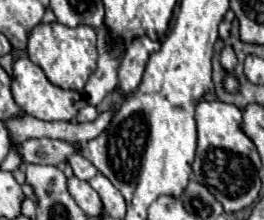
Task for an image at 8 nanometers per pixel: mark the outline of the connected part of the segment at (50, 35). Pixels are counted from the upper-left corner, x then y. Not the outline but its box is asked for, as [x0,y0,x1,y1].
[28,23,96,89]

